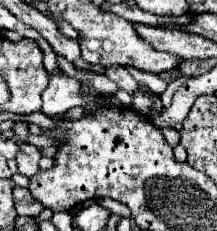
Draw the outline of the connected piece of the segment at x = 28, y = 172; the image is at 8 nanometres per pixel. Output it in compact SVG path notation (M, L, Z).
M22 145L18 155L16 155L16 161L18 161L18 171L26 177L32 177L36 171L38 171L38 159L40 159L40 149L34 147L34 145Z

